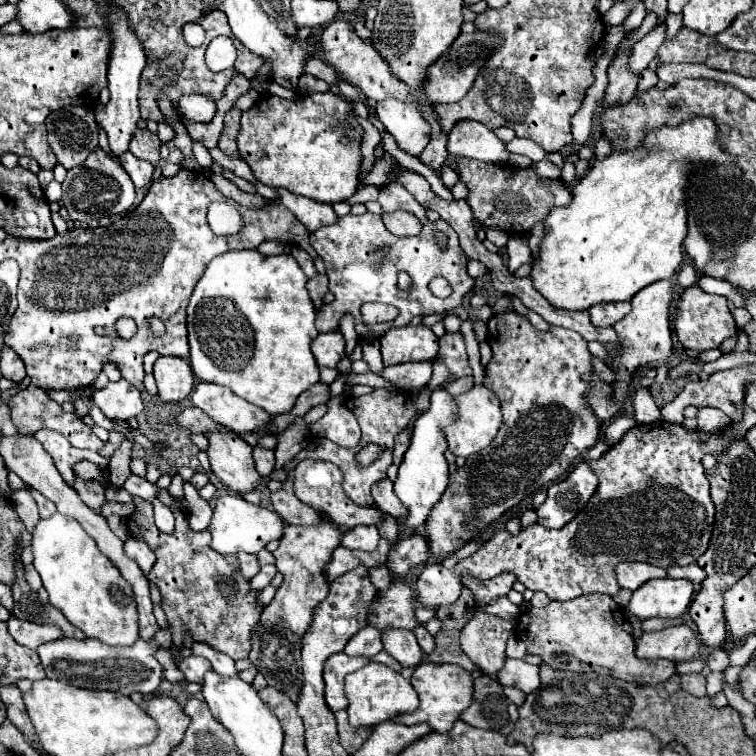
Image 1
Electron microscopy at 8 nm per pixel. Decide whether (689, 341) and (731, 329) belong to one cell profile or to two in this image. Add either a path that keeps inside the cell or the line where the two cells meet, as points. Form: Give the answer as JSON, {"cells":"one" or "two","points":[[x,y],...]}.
{"cells":"one","points":[[693,339]]}

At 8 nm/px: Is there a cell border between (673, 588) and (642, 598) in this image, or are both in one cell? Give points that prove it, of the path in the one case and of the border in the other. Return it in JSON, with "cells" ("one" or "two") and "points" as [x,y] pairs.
{"cells":"one","points":[[655,593]]}

